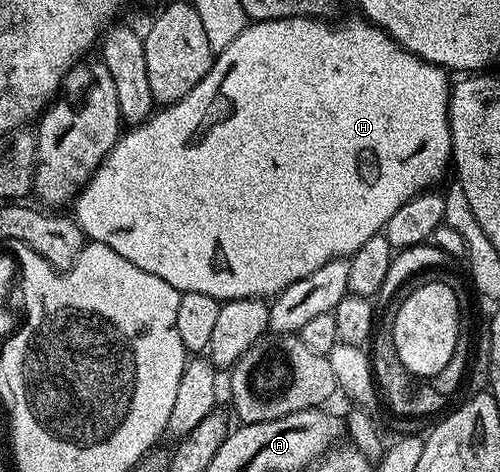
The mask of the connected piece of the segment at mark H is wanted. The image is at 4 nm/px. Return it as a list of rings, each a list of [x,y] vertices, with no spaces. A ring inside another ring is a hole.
[[[295,16],[294,18],[257,20],[249,23],[248,27],[242,30],[242,34],[238,34],[238,38],[234,38],[234,42],[230,42],[230,46],[226,46],[218,53],[213,59],[212,69],[206,74],[206,78],[202,78],[202,82],[198,82],[198,86],[194,86],[194,90],[190,90],[190,94],[186,94],[186,98],[182,98],[177,104],[164,106],[153,111],[152,115],[143,124],[129,127],[121,135],[120,141],[112,147],[108,157],[100,163],[100,169],[88,180],[88,183],[84,185],[84,191],[74,201],[74,209],[76,208],[74,219],[77,226],[84,232],[85,237],[93,244],[110,246],[110,250],[122,254],[122,258],[126,258],[126,262],[134,262],[134,266],[146,270],[146,274],[154,274],[158,278],[170,282],[170,286],[177,288],[180,293],[210,294],[210,298],[223,302],[226,300],[241,300],[242,298],[275,298],[280,293],[285,292],[294,282],[306,278],[306,274],[314,274],[314,270],[318,270],[318,266],[326,266],[326,262],[331,260],[350,258],[365,242],[370,242],[370,238],[381,235],[386,222],[390,222],[390,218],[394,218],[398,206],[410,202],[410,198],[414,198],[422,192],[429,191],[443,178],[444,171],[447,168],[449,171],[452,158],[452,135],[450,134],[450,122],[448,121],[450,79],[448,80],[449,73],[445,69],[438,67],[437,64],[431,64],[422,58],[418,58],[413,52],[406,51],[401,44],[396,43],[377,24],[372,24],[363,18],[355,19],[344,20],[341,24],[328,24],[332,22],[324,18]]]

